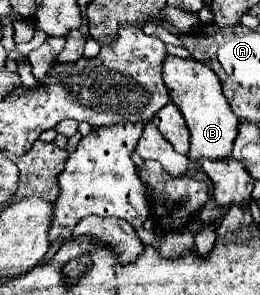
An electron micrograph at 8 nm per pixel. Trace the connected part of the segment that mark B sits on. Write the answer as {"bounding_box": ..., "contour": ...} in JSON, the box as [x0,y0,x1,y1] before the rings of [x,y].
{"bounding_box":[163,55,239,159],"contour":[[[169,55],[163,61],[163,81],[169,91],[171,101],[181,109],[187,127],[191,131],[191,159],[199,157],[209,157],[209,159],[223,159],[231,155],[233,141],[237,137],[237,125],[239,121],[235,119],[223,89],[219,77],[209,69],[209,65],[197,61],[197,59],[181,59],[175,55]]]}

